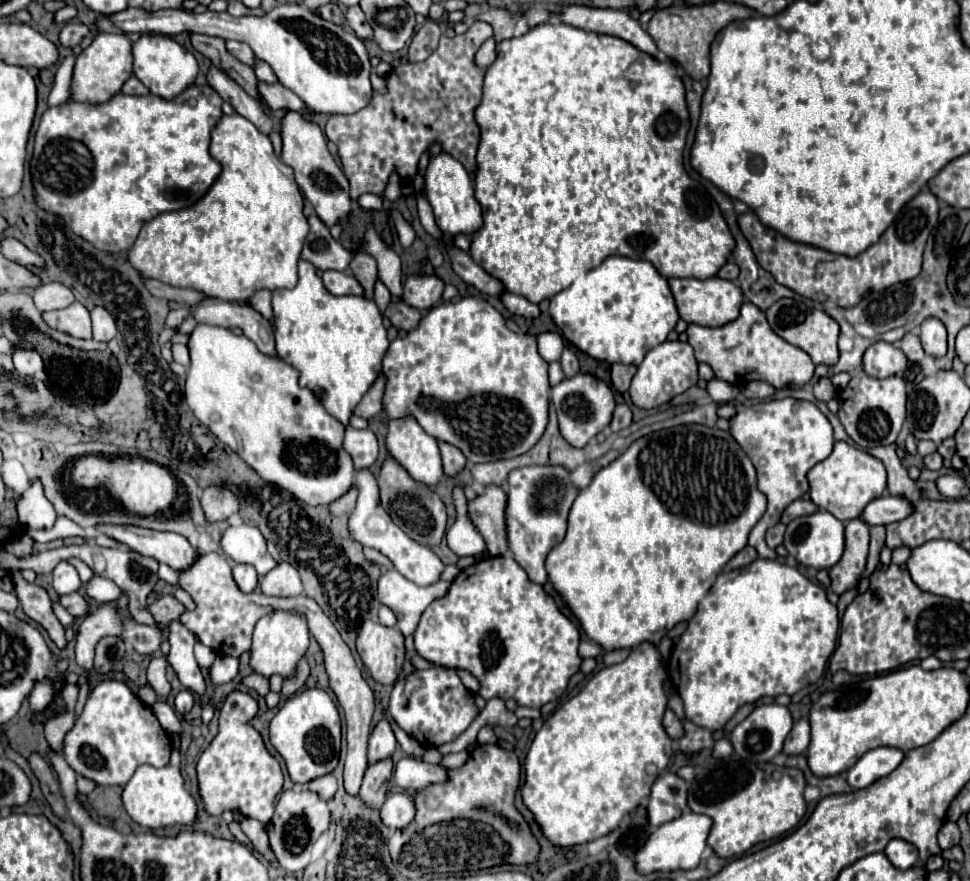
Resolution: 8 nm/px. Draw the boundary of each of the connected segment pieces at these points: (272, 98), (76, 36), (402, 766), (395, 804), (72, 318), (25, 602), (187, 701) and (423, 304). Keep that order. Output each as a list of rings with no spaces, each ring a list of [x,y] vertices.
[[[259,81],[259,93],[263,95],[263,99],[267,101],[267,105],[273,111],[281,109],[281,107],[289,107],[291,111],[297,111],[297,113],[303,113],[303,115],[315,115],[315,111],[307,109],[307,105],[293,91],[289,91],[287,87],[283,87],[281,83],[267,85],[267,83]]]
[[[67,23],[63,29],[61,29],[61,35],[59,35],[59,41],[65,45],[65,47],[75,47],[81,43],[83,37],[89,35],[89,27],[85,23]]]
[[[405,757],[395,765],[395,783],[405,791],[419,791],[431,783],[447,781],[447,767]]]
[[[393,793],[381,807],[381,819],[391,829],[403,829],[415,819],[415,801],[409,793]]]
[[[75,301],[71,303],[67,309],[57,309],[57,311],[47,311],[43,313],[43,319],[59,329],[59,331],[65,331],[73,337],[83,337],[83,339],[89,339],[91,337],[91,317],[89,317],[89,309]]]
[[[13,571],[13,584],[25,615],[31,617],[35,623],[39,623],[49,633],[49,637],[53,639],[53,643],[59,649],[65,649],[65,645],[67,645],[65,629],[53,613],[51,597],[47,591],[35,583],[25,581],[21,571]]]
[[[183,689],[181,693],[177,693],[177,697],[175,697],[175,711],[177,713],[187,715],[193,709],[193,705],[195,705],[195,697],[189,689]]]
[[[409,275],[403,287],[403,301],[415,309],[431,309],[441,301],[445,283],[437,275]]]

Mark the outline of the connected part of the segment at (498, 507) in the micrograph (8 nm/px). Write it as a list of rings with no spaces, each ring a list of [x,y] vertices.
[[[487,487],[483,495],[469,503],[469,513],[479,533],[483,535],[489,555],[507,555],[507,523],[505,523],[507,493],[501,487]]]

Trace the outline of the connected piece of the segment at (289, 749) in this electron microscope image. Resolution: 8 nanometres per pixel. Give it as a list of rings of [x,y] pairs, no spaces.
[[[305,689],[303,693],[285,699],[279,713],[269,727],[271,743],[285,759],[289,777],[295,783],[307,783],[315,777],[327,775],[339,761],[341,719],[333,699],[323,689]]]

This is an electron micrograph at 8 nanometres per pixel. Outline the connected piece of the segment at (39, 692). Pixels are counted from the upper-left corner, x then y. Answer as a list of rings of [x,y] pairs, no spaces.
[[[49,679],[49,681],[37,683],[31,691],[31,697],[29,697],[31,711],[43,711],[51,699],[53,699],[53,681]]]

